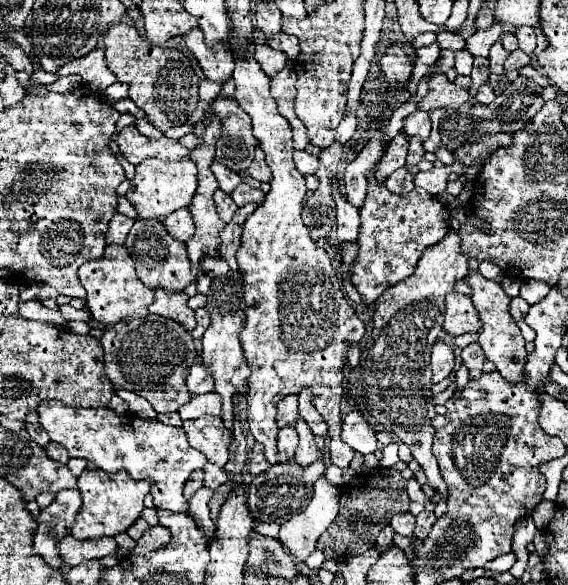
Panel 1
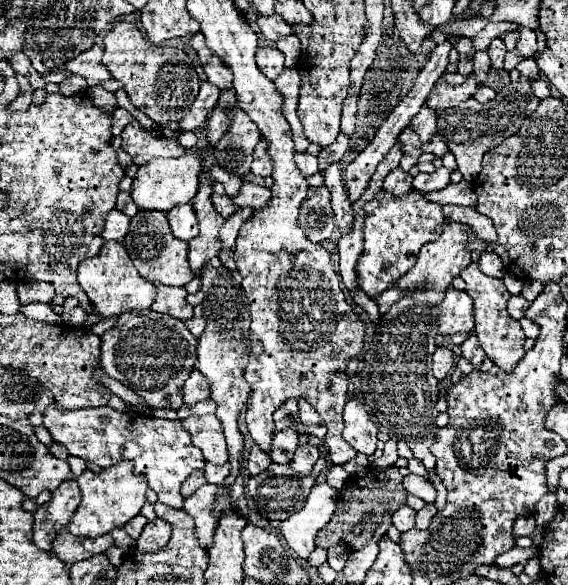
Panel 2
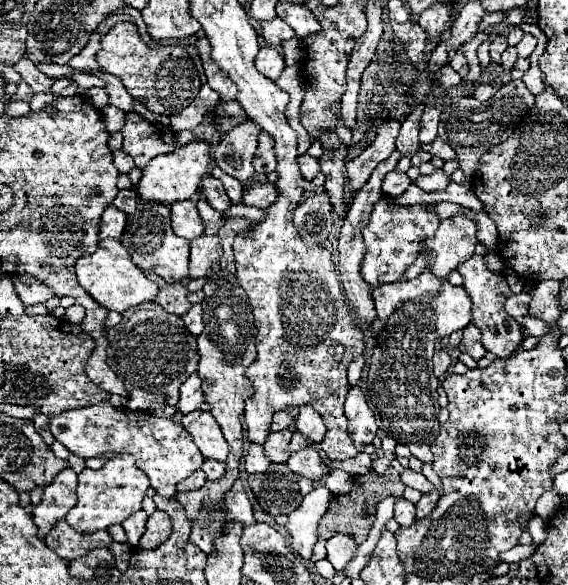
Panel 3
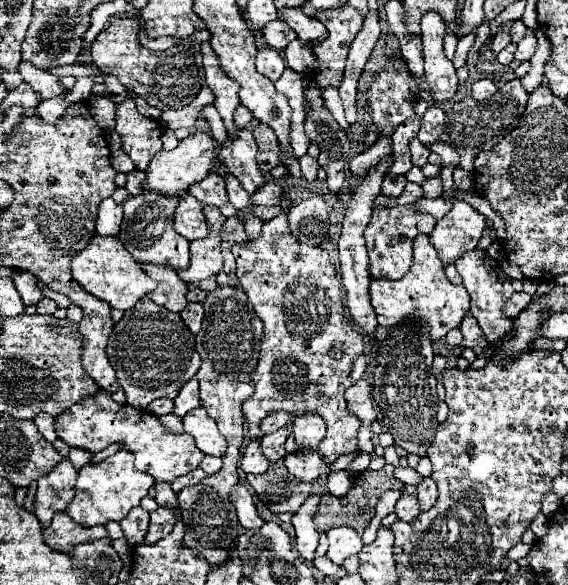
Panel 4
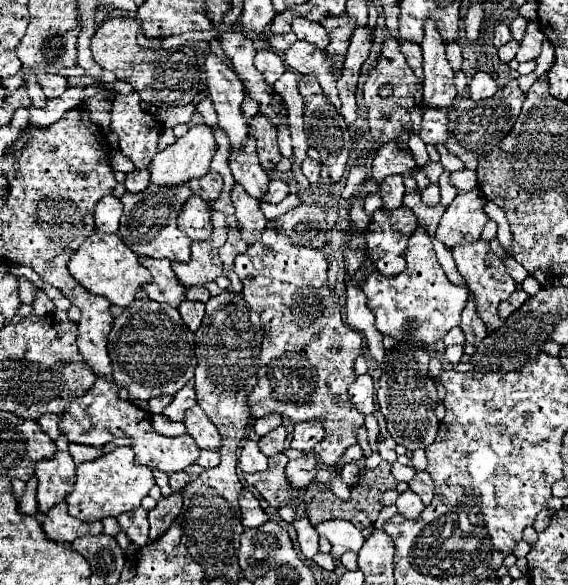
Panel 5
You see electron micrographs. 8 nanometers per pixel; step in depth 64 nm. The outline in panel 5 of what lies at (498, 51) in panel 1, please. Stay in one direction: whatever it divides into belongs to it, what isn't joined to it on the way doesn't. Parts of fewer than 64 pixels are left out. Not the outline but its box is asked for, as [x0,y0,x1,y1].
[492,24,512,48]

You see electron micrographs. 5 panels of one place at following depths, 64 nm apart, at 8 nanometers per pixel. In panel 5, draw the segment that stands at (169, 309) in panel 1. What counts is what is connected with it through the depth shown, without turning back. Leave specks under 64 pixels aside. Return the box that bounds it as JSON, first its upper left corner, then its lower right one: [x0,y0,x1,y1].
[140,258,186,308]

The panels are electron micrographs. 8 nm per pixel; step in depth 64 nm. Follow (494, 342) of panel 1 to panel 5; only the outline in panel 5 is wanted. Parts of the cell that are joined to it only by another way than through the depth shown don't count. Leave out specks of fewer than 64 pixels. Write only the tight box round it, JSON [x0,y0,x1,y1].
[452,240,516,332]

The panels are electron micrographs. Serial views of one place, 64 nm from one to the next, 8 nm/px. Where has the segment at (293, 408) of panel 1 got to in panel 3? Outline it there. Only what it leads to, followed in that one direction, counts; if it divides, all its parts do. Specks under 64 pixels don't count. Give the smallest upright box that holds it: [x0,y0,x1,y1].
[272,408,298,432]

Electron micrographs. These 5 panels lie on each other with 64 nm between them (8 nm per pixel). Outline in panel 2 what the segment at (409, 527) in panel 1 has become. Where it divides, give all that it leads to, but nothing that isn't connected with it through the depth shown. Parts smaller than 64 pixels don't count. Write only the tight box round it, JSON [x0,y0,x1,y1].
[392,506,416,532]

